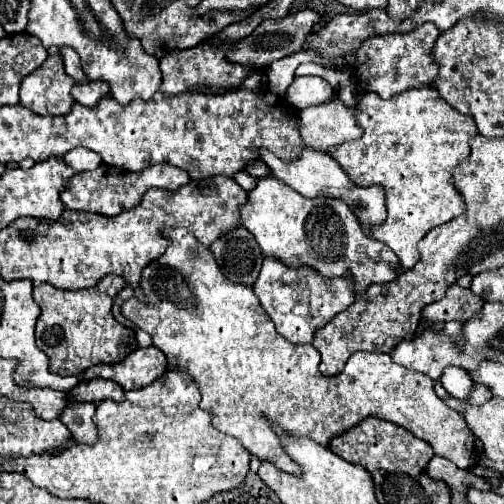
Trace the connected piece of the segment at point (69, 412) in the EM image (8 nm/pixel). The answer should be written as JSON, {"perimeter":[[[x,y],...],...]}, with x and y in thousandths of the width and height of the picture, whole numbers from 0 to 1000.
{"perimeter":[[[137,802],[117,833],[141,853],[141,869],[157,881],[188,881],[192,877],[192,845],[185,837],[188,802]]]}

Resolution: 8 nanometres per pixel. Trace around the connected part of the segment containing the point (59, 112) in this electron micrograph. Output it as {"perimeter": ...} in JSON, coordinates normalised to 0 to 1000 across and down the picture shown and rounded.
{"perimeter":[[[101,111],[42,159],[42,210],[77,230],[125,230],[149,206],[141,194],[145,171],[149,159],[125,139],[125,115]]]}

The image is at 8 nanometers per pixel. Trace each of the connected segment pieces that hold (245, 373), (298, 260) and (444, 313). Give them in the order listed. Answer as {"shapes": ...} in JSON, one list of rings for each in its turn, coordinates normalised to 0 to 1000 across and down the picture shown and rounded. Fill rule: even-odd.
{"shapes":[[[[371,452],[327,456],[327,468],[339,472],[339,488],[331,500],[304,516],[280,552],[280,571],[296,595],[296,603],[276,603],[256,591],[244,599],[244,627],[268,639],[280,655],[288,655],[304,671],[304,687],[312,687],[331,706],[335,734],[375,738],[395,774],[399,774],[399,810],[423,821],[423,845],[470,869],[486,893],[510,905],[522,917],[546,921],[546,929],[597,944],[589,917],[565,897],[554,861],[542,853],[542,837],[554,841],[558,857],[577,865],[609,865],[637,885],[653,885],[653,877],[696,853],[704,841],[720,837],[732,825],[748,825],[756,833],[780,837],[819,865],[843,873],[859,885],[863,901],[895,913],[911,929],[935,929],[950,917],[958,901],[958,885],[950,869],[931,853],[919,825],[895,813],[859,774],[859,754],[831,738],[808,734],[776,714],[772,702],[752,698],[704,698],[681,730],[681,742],[661,750],[645,750],[633,738],[637,702],[617,683],[585,687],[550,663],[546,647],[534,639],[530,619],[514,603],[502,571],[482,563],[458,563],[438,540],[415,496],[391,484],[387,468]]],[[[546,349],[510,357],[510,373],[478,413],[478,448],[506,468],[522,508],[562,516],[577,532],[613,528],[649,556],[696,548],[704,587],[716,587],[732,563],[764,563],[796,544],[788,508],[720,456],[688,405],[645,389],[601,393]]],[[[907,563],[891,567],[879,595],[859,599],[839,611],[839,631],[851,639],[887,639],[887,635],[911,635],[927,639],[927,631],[942,627],[950,611],[958,607],[958,591],[938,583],[935,575],[923,575]]]]}

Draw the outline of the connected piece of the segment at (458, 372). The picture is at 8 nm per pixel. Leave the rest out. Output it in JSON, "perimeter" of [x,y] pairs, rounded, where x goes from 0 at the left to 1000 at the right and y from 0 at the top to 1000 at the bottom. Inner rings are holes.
{"perimeter":[[[887,730],[887,738],[879,738],[879,746],[875,746],[875,762],[899,790],[927,794],[938,754],[935,754],[931,738],[919,730]]]}

